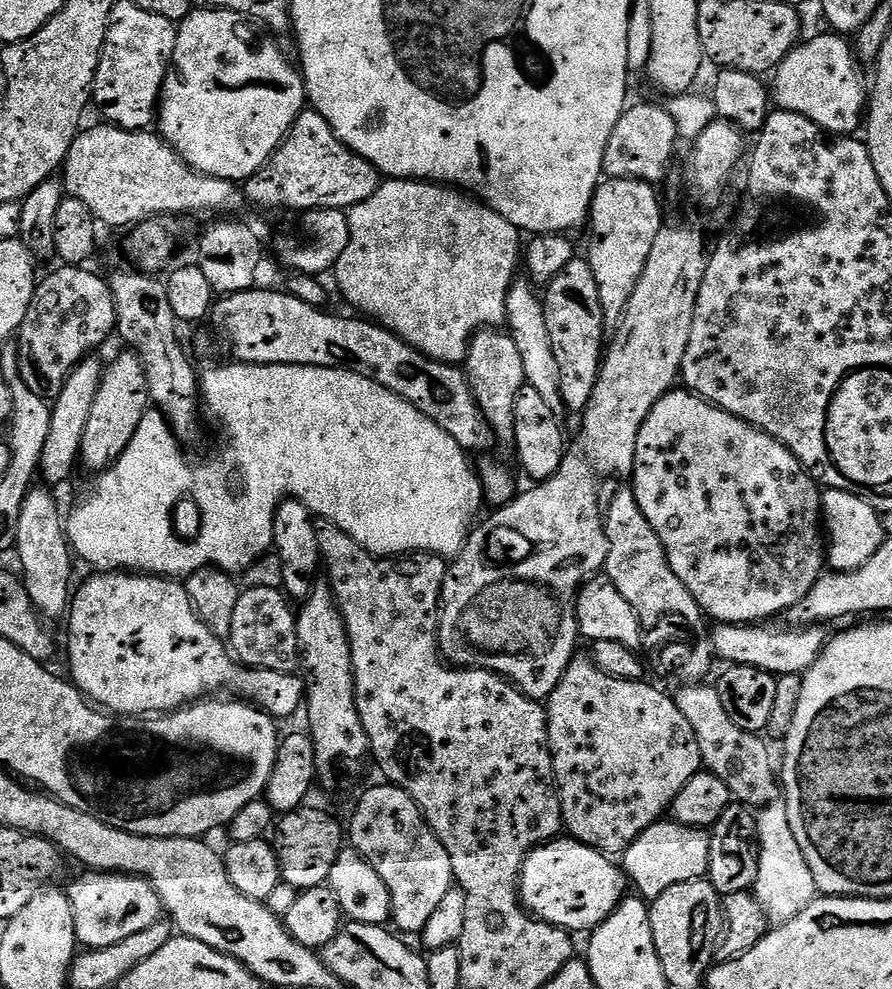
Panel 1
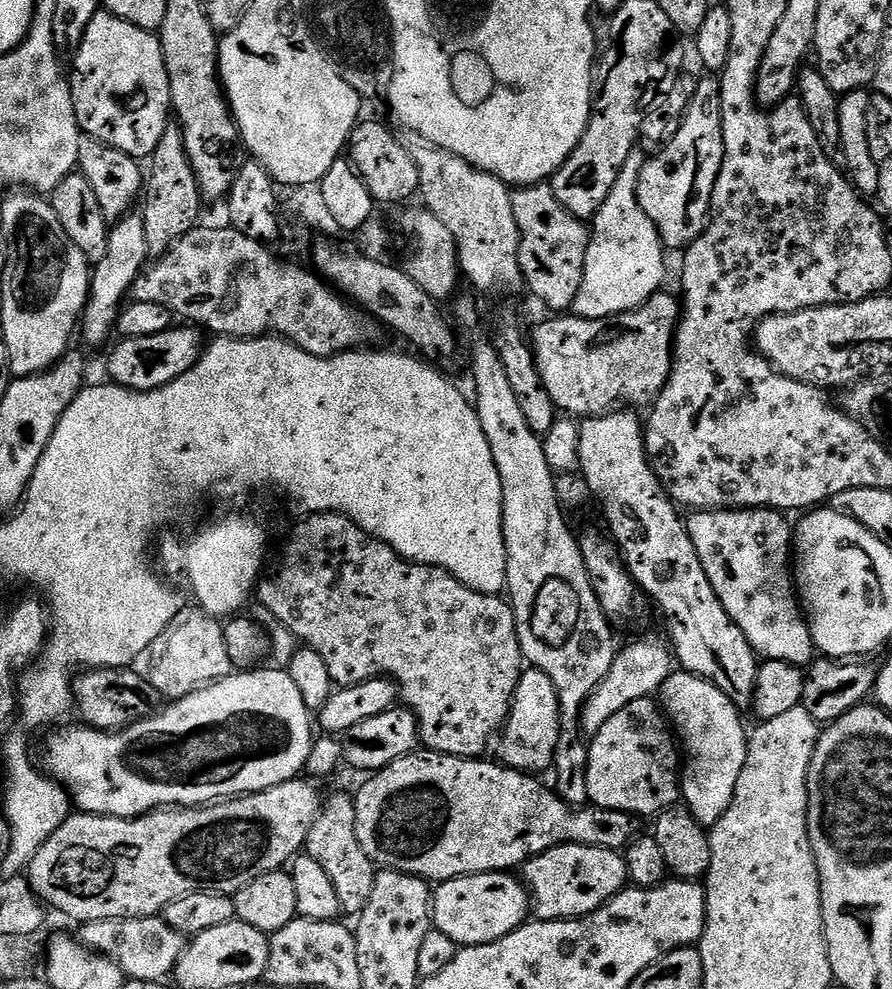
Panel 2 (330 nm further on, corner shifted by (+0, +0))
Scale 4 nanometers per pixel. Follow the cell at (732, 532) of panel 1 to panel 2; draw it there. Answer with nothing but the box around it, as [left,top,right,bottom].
[687,508,814,666]

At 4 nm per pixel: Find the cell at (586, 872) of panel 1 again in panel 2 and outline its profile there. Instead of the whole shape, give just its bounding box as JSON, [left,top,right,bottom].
[432,872,530,948]

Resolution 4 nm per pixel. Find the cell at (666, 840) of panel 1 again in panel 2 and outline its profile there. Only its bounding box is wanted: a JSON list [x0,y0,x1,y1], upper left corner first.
[522,844,630,920]

